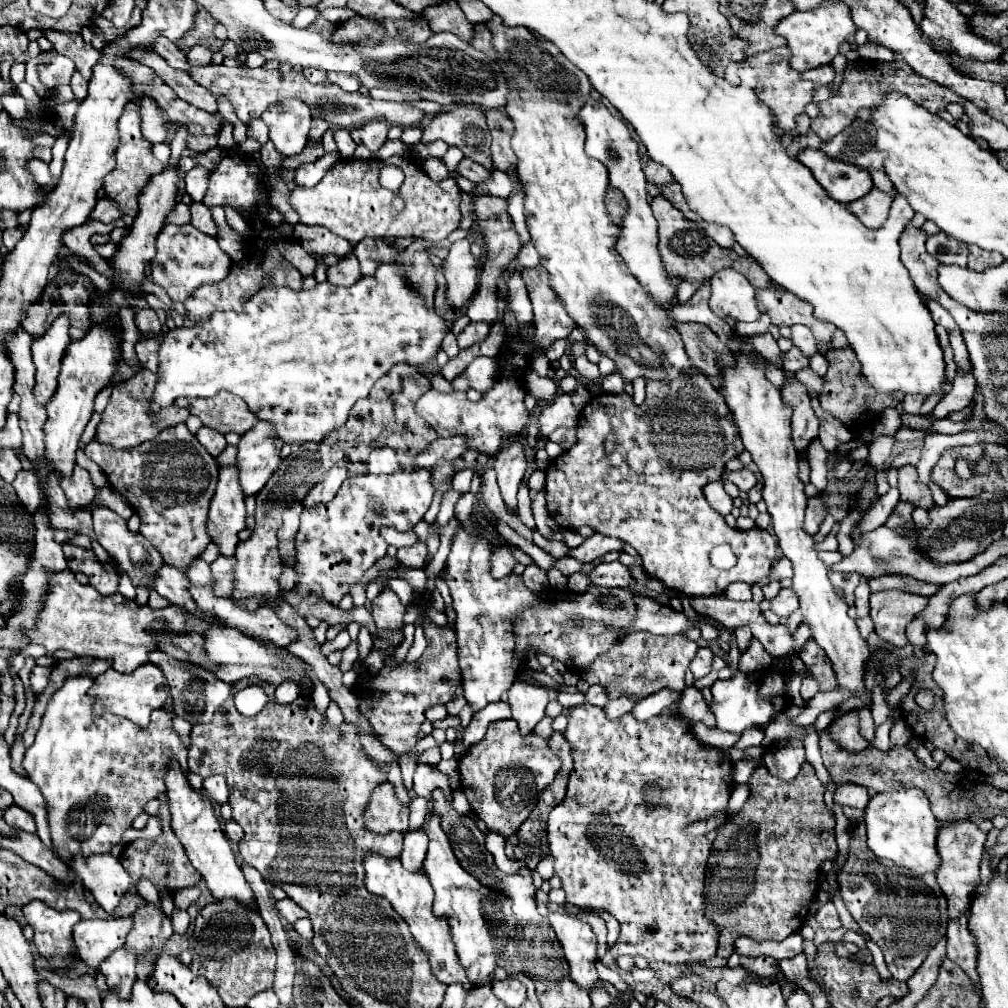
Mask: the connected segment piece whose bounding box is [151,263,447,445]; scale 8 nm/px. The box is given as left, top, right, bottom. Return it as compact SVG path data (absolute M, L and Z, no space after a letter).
M383 263L377 269L375 277L363 277L353 287L333 287L331 283L319 283L309 291L305 291L305 289L295 291L295 289L289 289L289 287L273 287L273 285L263 287L245 303L243 311L215 311L211 315L211 319L205 321L205 323L197 323L193 327L169 329L163 335L163 343L159 347L159 369L157 369L155 391L153 391L153 397L151 397L151 411L157 413L159 409L173 405L177 397L215 397L219 391L229 391L229 393L235 393L235 395L241 397L261 421L269 421L273 425L277 437L283 443L291 443L291 445L321 443L331 431L337 431L339 427L343 427L347 423L349 411L357 403L357 399L367 397L371 387L375 385L375 381L379 377L383 377L395 363L423 365L423 363L431 361L441 347L441 341L447 333L447 323L433 309L425 307L425 299L421 299L421 293L415 287L409 287L409 283L405 283L401 279L399 269L401 269L399 265Z

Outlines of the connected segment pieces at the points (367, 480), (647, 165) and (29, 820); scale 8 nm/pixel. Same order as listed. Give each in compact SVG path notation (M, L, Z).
M415 469L415 471L397 471L395 475L357 475L349 477L343 485L337 497L329 503L319 503L313 509L303 509L301 513L301 527L295 537L295 551L297 551L297 581L295 589L301 597L315 595L319 599L325 599L331 605L337 605L343 595L349 593L349 587L361 579L361 573L365 573L369 567L375 565L381 557L387 553L387 543L381 543L381 529L393 527L397 531L411 531L419 521L423 521L423 515L427 513L431 501L433 501L433 483L431 483L431 471Z
M641 157L641 161L643 161L643 169L645 169L645 175L647 175L647 179L651 181L651 183L655 183L655 185L659 185L659 183L667 183L667 181L671 181L673 177L671 177L671 173L669 173L669 169L667 167L663 167L661 163L655 163L653 159L649 159L649 157Z
M11 805L11 819L5 819L11 827L17 827L17 829L23 829L23 831L27 831L27 833L35 833L35 821L33 821L33 817L25 811L25 809L21 809L21 807L17 807L17 805Z

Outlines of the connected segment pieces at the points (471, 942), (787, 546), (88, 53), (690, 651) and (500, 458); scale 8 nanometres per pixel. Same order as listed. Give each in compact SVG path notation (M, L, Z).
M417 763L417 771L415 771L415 785L413 791L419 797L427 799L427 817L423 823L423 831L429 837L429 849L427 849L427 857L423 861L423 871L429 877L429 883L435 891L435 903L433 903L433 913L435 917L447 919L449 923L449 931L455 943L455 951L459 957L459 963L463 965L467 977L471 983L475 985L483 985L483 983L491 983L493 977L493 969L497 967L497 955L501 951L501 941L509 937L509 931L515 925L515 915L511 913L511 901L509 897L501 897L495 899L495 891L487 889L485 885L477 883L477 879L473 879L473 875L469 875L461 865L459 859L453 853L453 847L447 839L447 835L441 829L441 819L439 815L433 811L433 797L431 793L435 789L441 789L445 793L445 797L451 801L451 785L445 773L441 773L437 767L427 765L427 763Z
M745 339L743 341L743 355L735 357L735 367L727 367L721 371L723 385L719 391L723 393L729 409L733 411L733 419L739 427L741 439L745 449L751 453L753 461L757 463L763 475L763 501L769 507L773 517L773 529L779 539L779 547L783 555L793 563L793 585L791 589L799 597L803 623L811 629L811 639L827 653L827 659L833 665L837 675L837 683L843 689L855 693L865 707L871 709L871 693L865 689L865 671L869 659L869 647L865 639L859 635L855 621L847 615L847 603L843 597L837 597L833 585L829 581L829 567L819 561L815 551L815 541L811 535L803 531L803 513L807 507L807 497L803 493L803 483L799 481L797 473L797 451L793 451L791 441L791 419L789 407L785 407L781 391L777 391L765 377L763 357L759 357L759 365L751 365L749 351L755 351L753 345Z
M45 31L45 37L53 43L61 55L75 61L76 70L89 81L93 75L93 67L101 59L103 51L97 51L91 43L83 41L81 33L57 33L57 31Z
M647 631L621 635L617 643L603 655L599 655L585 671L583 679L589 685L601 685L611 699L635 695L633 699L643 699L661 689L671 689L681 693L685 689L685 673L689 669L691 659L697 653L697 643L689 641L683 635L673 637L657 637Z
M509 439L505 447L495 455L493 469L497 471L497 481L501 489L501 497L511 515L517 513L517 487L527 471L527 457L523 449L523 439Z

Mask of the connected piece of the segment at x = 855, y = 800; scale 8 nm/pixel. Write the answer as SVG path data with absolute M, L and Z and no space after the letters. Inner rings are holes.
M841 783L841 787L835 789L835 801L841 807L855 807L855 809L865 809L869 803L869 793L865 791L867 787L859 787L855 783Z

